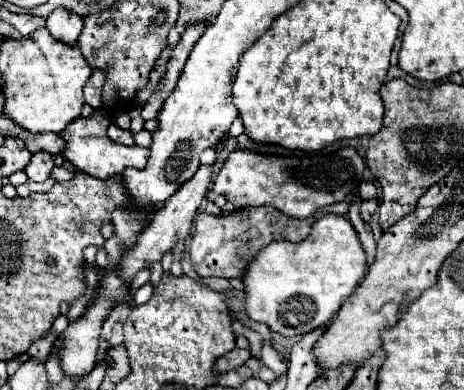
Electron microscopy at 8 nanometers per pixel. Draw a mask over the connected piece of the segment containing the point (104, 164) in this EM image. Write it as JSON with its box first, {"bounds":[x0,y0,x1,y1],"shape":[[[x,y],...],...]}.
{"bounds":[61,110,149,178],"shape":[[[97,110],[91,118],[77,118],[65,132],[61,132],[61,138],[65,142],[65,150],[61,156],[71,162],[79,172],[85,172],[93,178],[109,178],[113,174],[121,174],[125,168],[143,168],[145,160],[149,156],[149,148],[141,146],[121,146],[107,136],[107,124],[109,120],[103,118],[103,110]]]}

